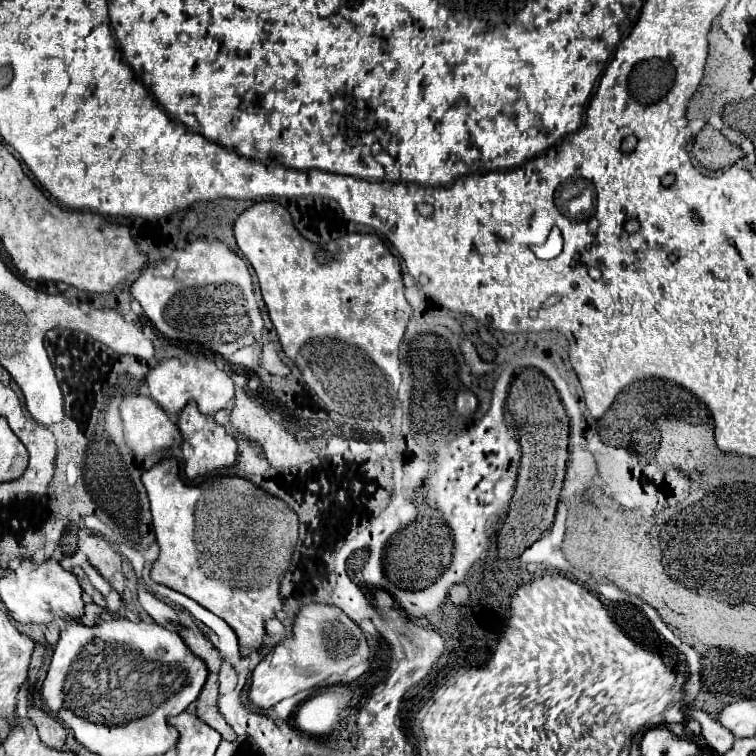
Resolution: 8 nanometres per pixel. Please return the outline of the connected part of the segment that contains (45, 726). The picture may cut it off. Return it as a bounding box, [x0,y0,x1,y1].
[28,706,66,750]

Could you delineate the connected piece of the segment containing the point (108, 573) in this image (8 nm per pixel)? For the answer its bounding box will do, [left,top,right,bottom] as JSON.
[78,536,122,590]

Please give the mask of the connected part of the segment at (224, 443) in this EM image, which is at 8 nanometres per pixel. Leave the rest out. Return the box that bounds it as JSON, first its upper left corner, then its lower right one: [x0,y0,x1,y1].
[178,402,238,480]

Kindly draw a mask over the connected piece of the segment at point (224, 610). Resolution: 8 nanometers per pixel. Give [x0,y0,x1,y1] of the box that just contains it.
[142,458,298,656]

